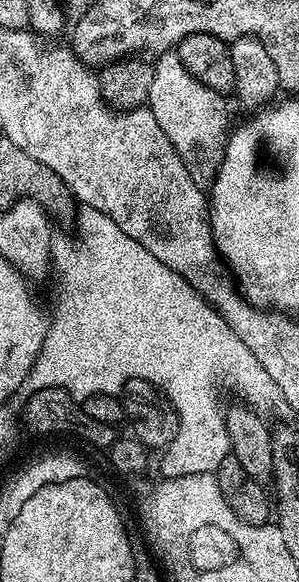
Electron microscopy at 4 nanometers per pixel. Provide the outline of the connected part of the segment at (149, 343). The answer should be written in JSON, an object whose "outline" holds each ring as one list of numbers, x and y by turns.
{"outline":[[80,204,77,210,76,230,78,234,75,232,72,236,72,243,65,244,62,238,54,238,50,242,51,263,60,270,60,293,56,296,56,313,54,311,51,313,48,333,42,342,42,350,26,378,23,391,31,394,38,390,46,390,47,388,62,388,69,396,83,402,88,397,97,396,98,394,106,394,107,396,117,395,129,380,145,380,150,382,155,388,160,389,164,393,164,396,168,399,169,404,171,404,180,419,178,434,174,438,172,445,163,453,164,461,160,464,161,470,164,471,163,475,167,478,178,478,186,474,215,473,218,465,230,455,232,446,228,437,226,418,224,417,226,404,220,401,220,391,223,388,233,388,244,399,241,401,247,407,264,410,267,404,277,403,280,400,278,386,274,386,274,381,270,379,270,374,266,374,265,368,262,367,262,362,258,362,258,357,250,350,250,346,246,346,246,342,242,342,242,338,238,338,238,334,234,334,230,330,230,326,222,319,219,312,187,280,183,280,174,270,170,270,170,266,158,262,158,258,154,258,154,254,150,254,150,250,146,250,146,246,139,245,136,240,132,240,130,236,124,234,123,230,108,214,104,214,100,210,93,208,93,206,86,204]]}

